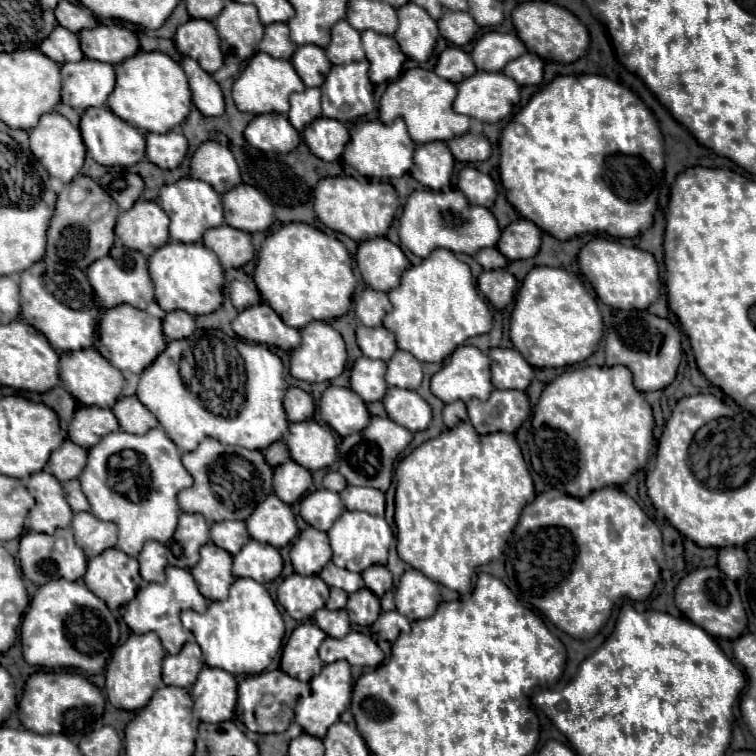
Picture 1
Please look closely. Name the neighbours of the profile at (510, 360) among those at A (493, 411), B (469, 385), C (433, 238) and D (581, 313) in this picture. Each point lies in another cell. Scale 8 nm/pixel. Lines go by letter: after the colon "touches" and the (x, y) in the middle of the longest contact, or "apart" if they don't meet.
A: touches (510, 388)
B: touches (490, 370)
C: apart
D: touches (524, 357)

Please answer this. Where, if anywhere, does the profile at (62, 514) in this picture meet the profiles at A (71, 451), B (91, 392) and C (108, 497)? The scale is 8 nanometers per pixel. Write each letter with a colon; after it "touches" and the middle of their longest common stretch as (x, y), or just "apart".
A: touches (53, 475)
B: apart
C: apart

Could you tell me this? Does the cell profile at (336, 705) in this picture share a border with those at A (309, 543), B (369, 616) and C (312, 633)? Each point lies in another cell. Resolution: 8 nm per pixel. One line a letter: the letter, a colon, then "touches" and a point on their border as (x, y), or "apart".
A: apart
B: apart
C: touches (318, 673)

